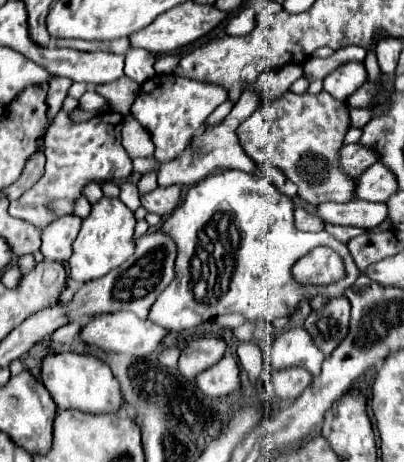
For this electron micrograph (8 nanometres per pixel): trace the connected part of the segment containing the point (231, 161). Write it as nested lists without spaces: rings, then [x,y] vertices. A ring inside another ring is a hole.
[[[246,90],[242,94],[242,98],[234,104],[234,108],[226,116],[226,120],[222,120],[216,128],[194,136],[192,144],[188,146],[186,154],[182,154],[182,158],[176,158],[174,162],[160,164],[160,168],[158,168],[158,186],[164,186],[164,188],[166,186],[174,186],[174,184],[178,184],[178,186],[190,186],[190,184],[200,182],[212,170],[218,170],[218,168],[236,168],[236,170],[242,170],[242,172],[248,172],[248,174],[260,174],[256,162],[244,154],[244,150],[238,144],[238,136],[236,136],[238,124],[246,116],[250,116],[260,106],[260,102],[262,102],[262,96],[256,90]]]

